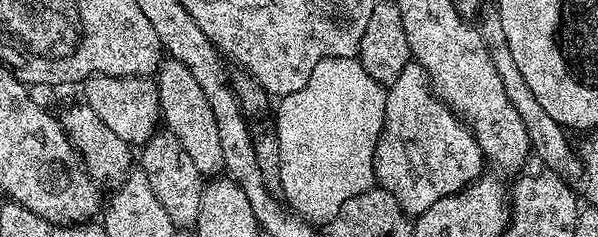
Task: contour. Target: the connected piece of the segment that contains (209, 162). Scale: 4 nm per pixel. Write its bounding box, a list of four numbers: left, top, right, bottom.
[155,58,225,177]

